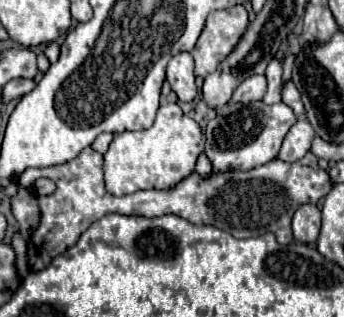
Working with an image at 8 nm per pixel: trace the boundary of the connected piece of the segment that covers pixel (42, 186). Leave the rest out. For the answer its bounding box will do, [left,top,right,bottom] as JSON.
[33,178,55,196]

